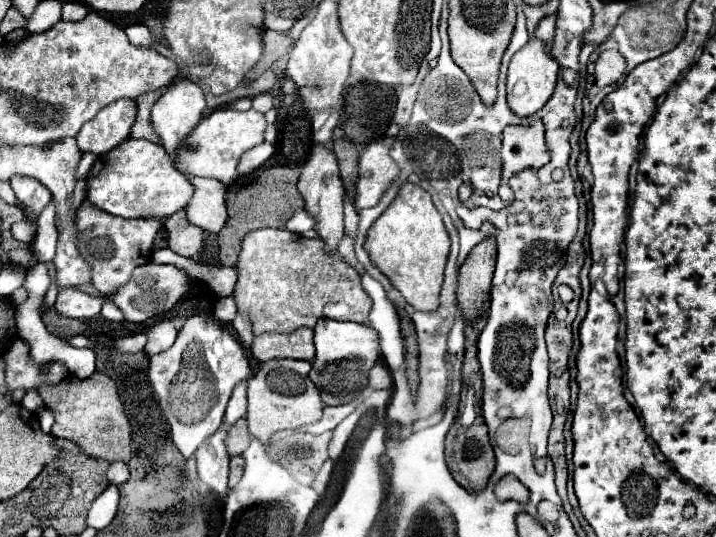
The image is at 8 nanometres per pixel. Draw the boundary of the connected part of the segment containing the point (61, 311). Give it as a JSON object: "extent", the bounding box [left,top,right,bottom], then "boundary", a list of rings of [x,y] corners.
{"extent":[55,288,105,318],"boundary":[[[61,288],[55,302],[55,312],[65,318],[91,318],[99,314],[105,298],[93,298],[77,288]]]}

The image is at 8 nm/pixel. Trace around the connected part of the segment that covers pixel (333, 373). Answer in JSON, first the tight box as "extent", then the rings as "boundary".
{"extent":[309,318,379,406],"boundary":[[[321,318],[313,328],[313,344],[315,344],[315,358],[309,378],[317,386],[321,400],[327,406],[339,406],[353,400],[365,386],[369,370],[379,360],[379,336],[367,324],[357,322],[339,322],[331,318]]]}

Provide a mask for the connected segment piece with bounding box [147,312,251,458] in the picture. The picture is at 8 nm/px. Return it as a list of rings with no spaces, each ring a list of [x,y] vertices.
[[[199,312],[185,320],[169,350],[149,358],[147,376],[153,392],[159,396],[159,406],[171,426],[175,446],[189,458],[195,454],[195,448],[219,428],[235,384],[247,380],[251,368],[243,346],[235,336],[231,336],[213,316]]]

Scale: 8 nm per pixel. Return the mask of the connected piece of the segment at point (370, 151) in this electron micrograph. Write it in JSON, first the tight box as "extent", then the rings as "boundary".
{"extent":[355,138,399,210],"boundary":[[[379,138],[369,142],[359,158],[359,176],[355,184],[355,202],[357,210],[371,208],[379,202],[385,188],[399,174],[397,164],[389,156],[389,146],[395,138]]]}

